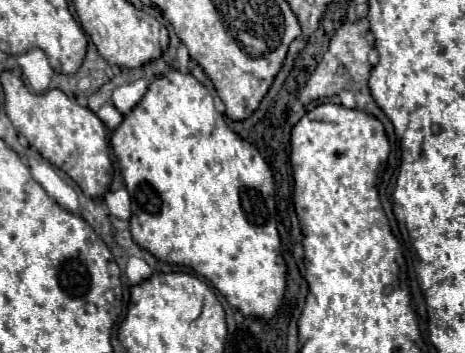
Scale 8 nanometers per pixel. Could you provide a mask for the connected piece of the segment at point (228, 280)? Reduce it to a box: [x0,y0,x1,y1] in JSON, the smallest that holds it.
[110,70,286,320]

